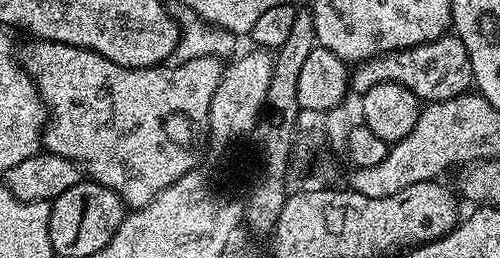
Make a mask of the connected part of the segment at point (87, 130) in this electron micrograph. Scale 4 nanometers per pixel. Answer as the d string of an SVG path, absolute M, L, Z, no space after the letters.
M33 39L24 49L19 49L18 60L25 72L32 77L40 99L44 102L47 112L47 120L44 126L42 144L45 149L54 154L60 154L62 158L70 158L79 164L81 169L96 183L106 186L119 194L129 209L135 210L146 206L152 199L160 194L172 183L177 182L183 175L201 163L200 151L204 148L204 139L209 139L208 119L210 118L210 106L214 94L218 90L218 84L224 77L225 65L214 57L194 58L193 61L183 62L181 65L157 66L155 68L123 68L106 58L102 58L97 52L91 52L78 46L70 46L53 40Z

